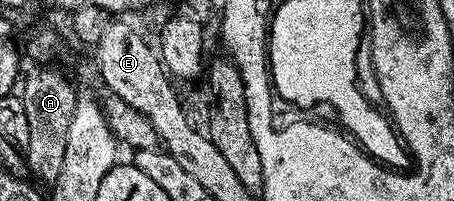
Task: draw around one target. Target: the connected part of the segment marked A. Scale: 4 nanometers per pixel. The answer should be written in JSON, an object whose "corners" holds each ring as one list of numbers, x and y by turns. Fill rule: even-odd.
{"corners":[[43,64,35,69,39,70,31,70,28,74,26,71,21,82,21,97,25,104,25,117,29,120,29,144,25,148,25,166,28,171,31,169,41,181,52,184,59,177,61,164,64,163,66,136,69,133,69,124,72,123,74,116,77,90,71,87,70,80,61,71,51,70,55,68,50,65]]}

